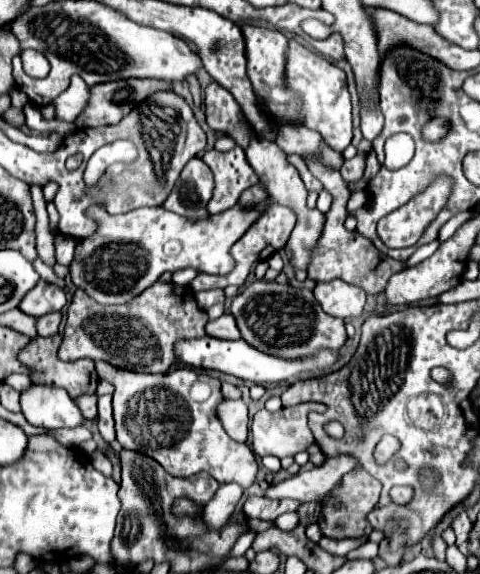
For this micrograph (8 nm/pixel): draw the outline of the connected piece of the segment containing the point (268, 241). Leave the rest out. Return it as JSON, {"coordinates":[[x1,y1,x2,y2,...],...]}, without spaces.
{"coordinates":[[269,200,269,208,263,212,263,216,231,248,231,256,235,260,235,268,229,274,223,274,223,276,211,276,211,274,199,272,195,276,195,280,193,280,193,290,195,292,199,292,199,290,213,290,213,288,225,288,229,284,243,286,243,282,249,276,251,266,255,262,267,260,271,256,271,252,275,252,275,250,279,250,279,248,285,246,285,242,289,240,289,234,291,234,293,226,295,226,295,212,289,210,289,208,285,208,285,206,279,206,275,200]]}

